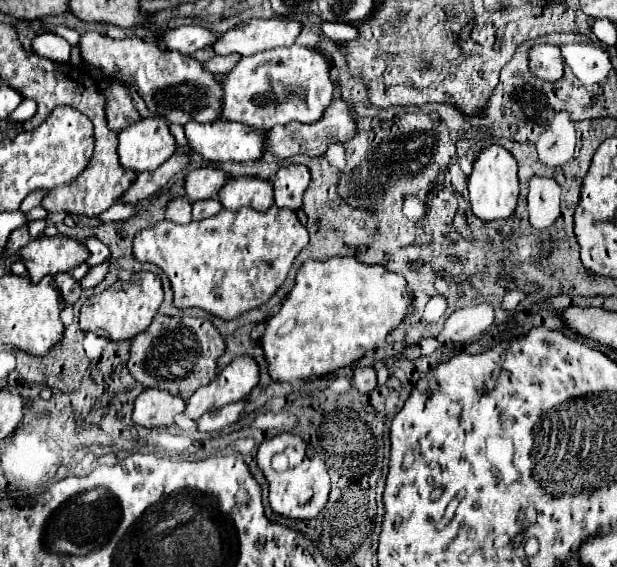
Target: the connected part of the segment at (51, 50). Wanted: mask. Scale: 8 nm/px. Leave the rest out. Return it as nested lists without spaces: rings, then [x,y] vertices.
[[[52,32],[36,36],[32,40],[32,52],[36,52],[38,56],[48,58],[52,62],[60,62],[60,64],[70,62],[70,48],[72,46],[62,36],[52,34]]]

